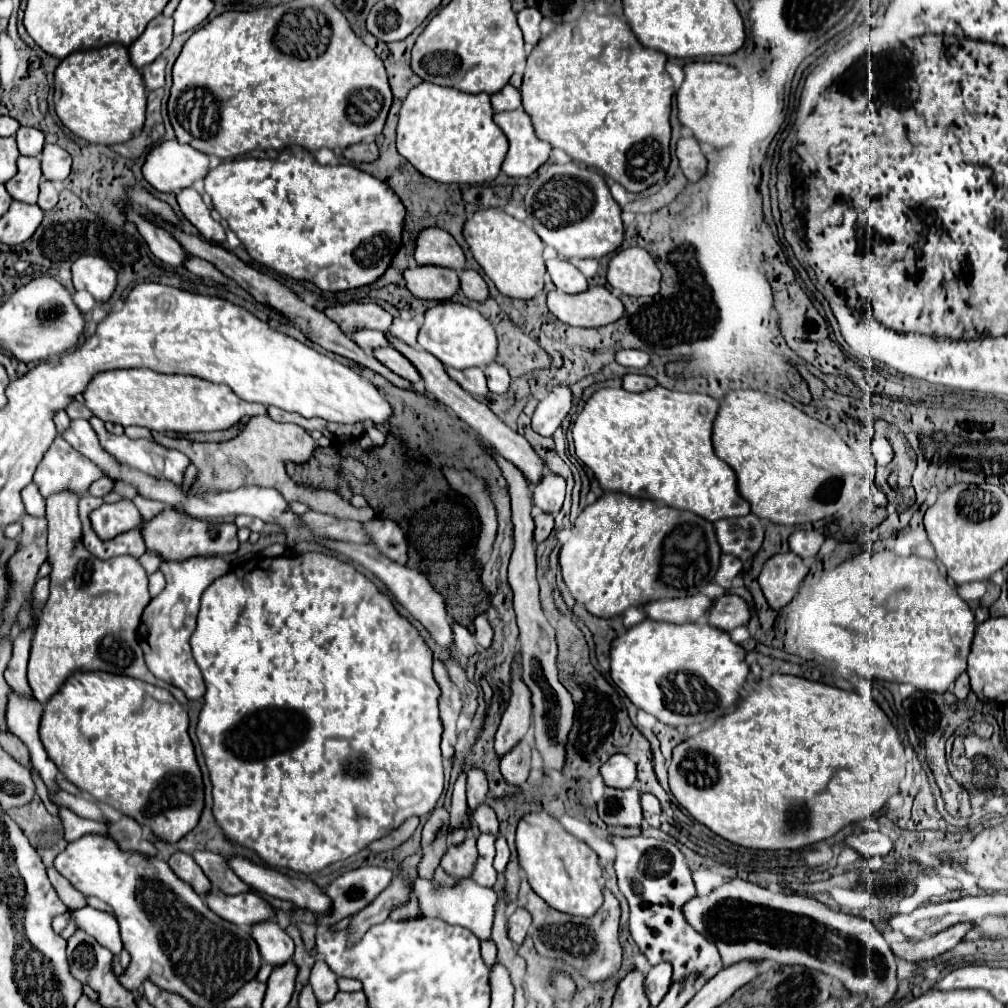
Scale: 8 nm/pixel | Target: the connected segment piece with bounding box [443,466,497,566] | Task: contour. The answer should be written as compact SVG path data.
M443 466L443 474L449 480L453 490L471 498L471 502L475 504L475 508L479 512L483 530L479 534L475 560L477 560L479 566L483 566L487 562L487 556L491 552L491 546L493 546L493 540L495 540L495 534L497 534L497 512L495 512L493 500L491 500L489 490L487 490L487 482L467 468L455 470L455 468Z

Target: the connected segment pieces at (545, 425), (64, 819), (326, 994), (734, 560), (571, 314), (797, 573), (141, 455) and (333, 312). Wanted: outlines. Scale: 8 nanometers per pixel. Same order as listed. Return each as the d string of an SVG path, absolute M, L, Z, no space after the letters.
M567 386L553 388L553 392L543 402L539 402L539 406L537 406L535 414L533 414L531 428L539 436L551 438L553 432L565 420L569 408L571 408L571 390Z
M59 808L59 820L65 828L65 840L67 842L73 842L77 840L79 836L87 834L87 832L99 832L99 834L107 834L107 828L95 820L87 820L87 818L81 818L81 816L73 816L71 810L67 808Z
M321 958L313 966L309 982L313 986L313 994L317 996L319 1004L333 1000L333 996L339 992L339 988L337 988L337 976L329 970L329 966Z
M723 554L723 556L721 556L719 570L717 570L715 578L713 578L713 584L717 584L717 586L729 590L733 578L741 572L741 568L743 568L741 558L737 558L737 556L733 556L733 554Z
M593 286L581 294L551 290L547 294L547 308L557 320L583 328L605 326L623 316L621 300L603 286Z
M793 552L771 556L759 574L759 586L769 606L773 610L781 610L789 604L807 572L809 568L805 566L803 558Z
M95 416L89 420L89 424L91 424L93 430L97 432L101 446L103 446L109 454L113 454L117 460L121 460L123 464L129 464L131 468L137 468L137 470L141 470L141 472L145 472L145 474L151 474L151 476L155 476L155 478L167 478L167 480L171 480L171 482L175 482L175 484L181 484L183 472L185 472L185 468L187 468L189 462L191 462L185 454L181 454L181 452L177 452L177 450L171 450L171 448L163 448L163 446L159 446L157 442L153 442L153 440L149 440L149 438L133 440L133 438L129 438L129 436L125 436L125 434L115 436L115 434L107 432L105 426L103 426L103 422L101 422L99 418L95 418Z
M351 302L351 304L345 304L345 306L327 308L325 314L345 334L349 334L357 328L371 328L371 330L385 332L391 326L391 320L393 320L393 316L387 310L383 310L379 304L373 304L373 302L367 302L367 304Z

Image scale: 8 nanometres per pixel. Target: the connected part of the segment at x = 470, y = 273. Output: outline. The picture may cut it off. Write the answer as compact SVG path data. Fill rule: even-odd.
M469 268L463 270L459 280L461 280L461 290L465 292L467 298L471 298L471 300L485 300L489 296L485 280L475 270L469 270Z

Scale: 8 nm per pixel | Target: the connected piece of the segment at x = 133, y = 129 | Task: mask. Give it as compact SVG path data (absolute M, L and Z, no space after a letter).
M107 44L101 48L77 50L67 56L55 70L55 112L63 126L67 126L75 136L95 142L95 144L119 144L133 138L145 122L145 86L141 74L133 68L125 46L121 44Z

